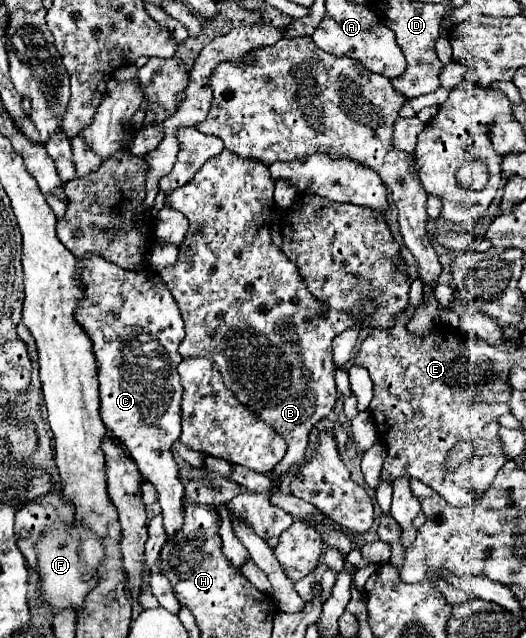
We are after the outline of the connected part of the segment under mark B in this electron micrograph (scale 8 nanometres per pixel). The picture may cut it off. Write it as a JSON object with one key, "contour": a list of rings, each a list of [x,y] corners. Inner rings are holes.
{"contour":[[[224,149],[220,155],[204,163],[204,167],[192,177],[192,183],[166,193],[164,201],[182,212],[189,221],[188,235],[180,243],[178,263],[160,271],[160,277],[174,295],[186,325],[186,337],[178,349],[180,355],[184,359],[212,359],[226,387],[240,399],[240,403],[266,421],[278,435],[284,437],[288,445],[284,459],[272,469],[274,487],[264,493],[244,491],[236,495],[228,507],[250,527],[254,527],[262,539],[280,537],[280,533],[290,527],[288,513],[274,505],[270,497],[278,491],[278,479],[290,473],[296,465],[304,463],[310,431],[332,413],[336,401],[332,339],[344,329],[356,325],[356,315],[348,315],[348,311],[332,311],[326,303],[320,303],[320,299],[304,287],[304,279],[300,279],[296,263],[272,245],[270,219],[276,207],[274,181],[264,163],[256,159],[242,159]]]}

